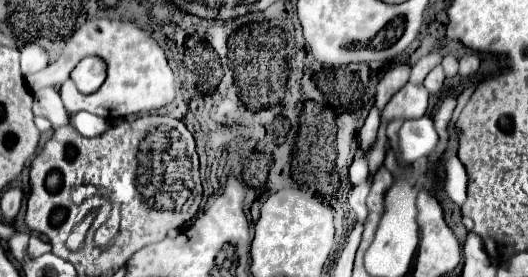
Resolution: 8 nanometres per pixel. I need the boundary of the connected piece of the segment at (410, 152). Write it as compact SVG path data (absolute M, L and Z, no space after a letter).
M430 117L404 121L398 133L398 153L402 163L412 163L422 155L430 155L436 147L438 135Z

